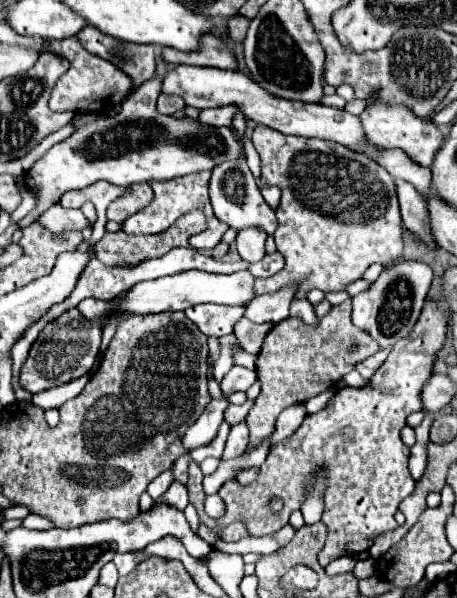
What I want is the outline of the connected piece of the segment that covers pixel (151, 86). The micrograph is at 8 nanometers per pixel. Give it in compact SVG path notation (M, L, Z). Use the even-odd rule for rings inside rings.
M160 75L146 81L122 101L122 111L118 115L100 117L80 127L68 139L50 147L50 151L46 151L30 167L24 181L30 189L34 185L38 203L24 219L18 221L20 229L34 223L46 209L56 205L66 191L84 189L100 179L128 187L132 183L146 183L150 179L166 181L170 177L214 169L224 161L242 157L242 147L228 127L208 129L198 127L198 123L188 117L174 119L170 115L160 115L156 111L160 81Z

